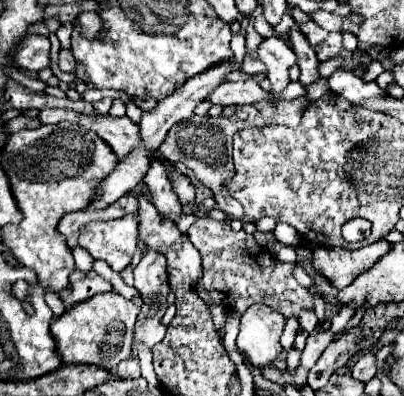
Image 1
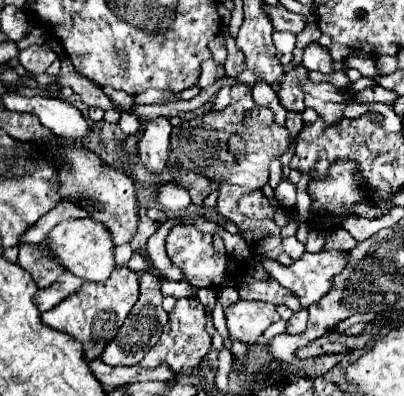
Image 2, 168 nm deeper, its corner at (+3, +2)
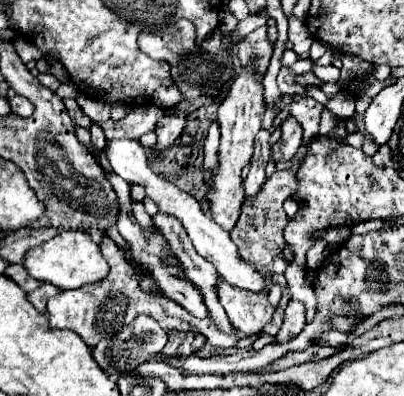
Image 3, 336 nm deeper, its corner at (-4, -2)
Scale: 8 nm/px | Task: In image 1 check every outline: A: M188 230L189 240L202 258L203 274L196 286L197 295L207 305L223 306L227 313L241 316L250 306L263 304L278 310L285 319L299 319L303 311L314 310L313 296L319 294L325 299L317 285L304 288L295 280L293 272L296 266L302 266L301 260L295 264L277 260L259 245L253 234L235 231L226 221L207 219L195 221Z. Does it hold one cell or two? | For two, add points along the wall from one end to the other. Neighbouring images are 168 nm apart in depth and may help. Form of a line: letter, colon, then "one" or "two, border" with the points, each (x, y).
A: one

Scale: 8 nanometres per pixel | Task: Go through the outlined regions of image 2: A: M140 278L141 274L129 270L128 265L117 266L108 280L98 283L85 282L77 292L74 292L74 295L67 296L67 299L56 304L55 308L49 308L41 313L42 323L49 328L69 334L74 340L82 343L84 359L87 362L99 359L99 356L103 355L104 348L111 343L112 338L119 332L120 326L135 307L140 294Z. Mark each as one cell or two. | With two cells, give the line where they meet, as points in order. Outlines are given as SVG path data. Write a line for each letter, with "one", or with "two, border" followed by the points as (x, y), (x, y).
A: one

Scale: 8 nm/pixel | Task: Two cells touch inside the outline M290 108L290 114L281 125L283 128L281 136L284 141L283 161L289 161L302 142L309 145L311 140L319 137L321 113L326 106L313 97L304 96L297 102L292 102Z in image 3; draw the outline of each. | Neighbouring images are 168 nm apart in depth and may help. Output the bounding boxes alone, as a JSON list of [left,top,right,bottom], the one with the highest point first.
[[290,96,326,145],[282,113,303,161]]

